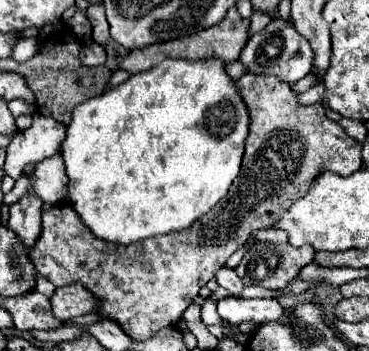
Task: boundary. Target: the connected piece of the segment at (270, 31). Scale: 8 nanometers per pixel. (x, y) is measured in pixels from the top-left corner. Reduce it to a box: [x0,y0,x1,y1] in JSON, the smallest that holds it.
[240,18,314,84]

